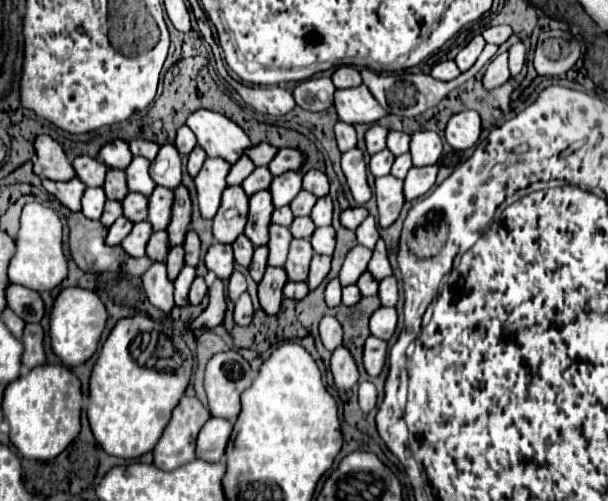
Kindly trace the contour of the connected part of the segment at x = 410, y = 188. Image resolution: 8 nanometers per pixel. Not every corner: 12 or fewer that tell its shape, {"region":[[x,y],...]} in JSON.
{"region":[[439,165],[411,167],[405,197],[415,201],[433,189]]}

